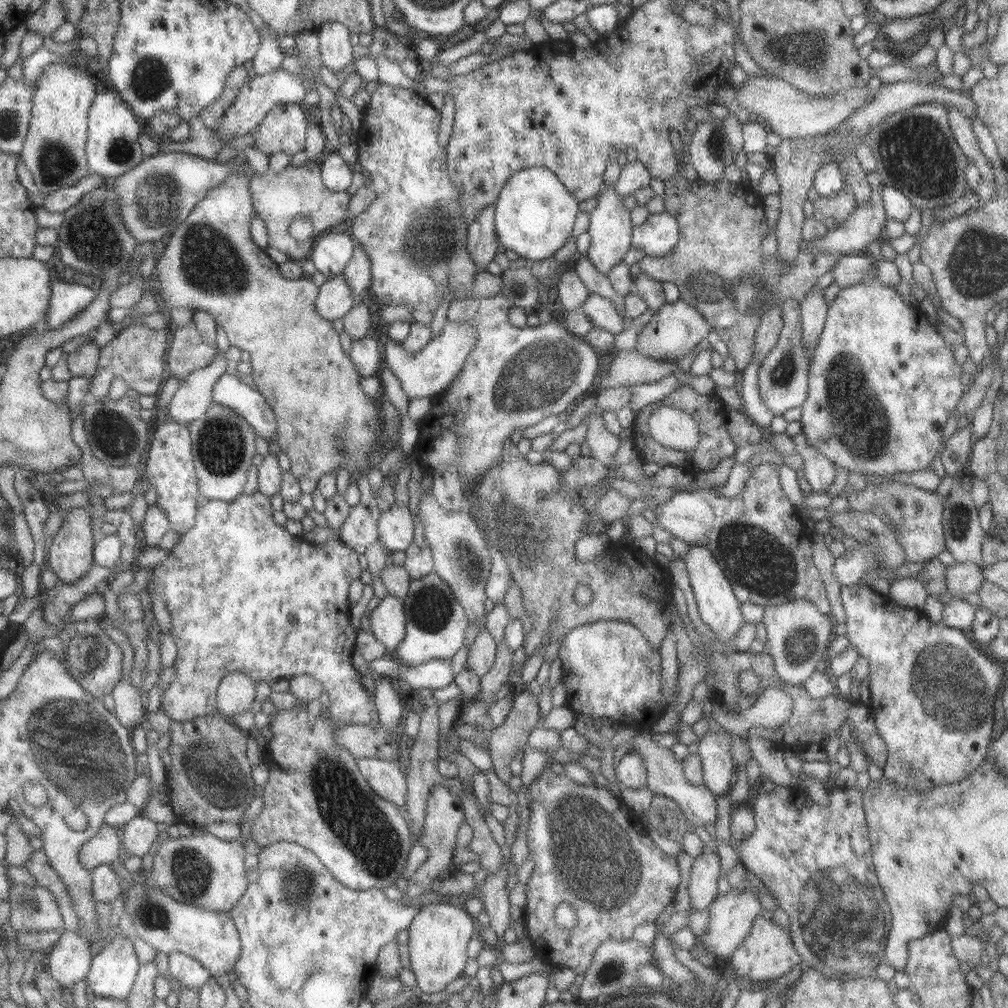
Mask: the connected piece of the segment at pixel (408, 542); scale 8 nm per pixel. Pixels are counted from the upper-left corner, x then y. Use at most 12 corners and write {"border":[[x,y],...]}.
{"border":[[394,506],[380,520],[390,552],[408,551],[416,539],[412,508]]}

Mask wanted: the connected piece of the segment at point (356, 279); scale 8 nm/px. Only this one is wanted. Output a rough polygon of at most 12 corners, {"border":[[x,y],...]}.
{"border":[[357,246],[343,273],[354,289],[357,305],[373,284],[373,266],[364,247]]}

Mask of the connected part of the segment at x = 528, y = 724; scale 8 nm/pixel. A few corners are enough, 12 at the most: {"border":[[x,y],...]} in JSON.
{"border":[[520,687],[504,722],[485,746],[508,785],[516,750],[540,724],[539,701]]}

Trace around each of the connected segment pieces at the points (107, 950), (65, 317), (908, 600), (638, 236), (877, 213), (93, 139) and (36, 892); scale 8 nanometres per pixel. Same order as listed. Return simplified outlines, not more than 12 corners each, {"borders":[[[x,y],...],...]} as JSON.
{"borders":[[[133,938],[95,957],[96,997],[128,1000],[142,967]],[[55,278],[44,329],[69,323],[95,302],[94,288]],[[896,579],[885,596],[896,606],[923,609],[928,592],[922,581]],[[671,213],[649,214],[632,229],[631,248],[670,254],[679,239]],[[881,189],[856,205],[838,228],[807,247],[856,255],[882,238]],[[114,90],[91,108],[91,175],[143,162],[144,126]],[[14,884],[15,930],[57,930],[67,924],[55,893]]]}

